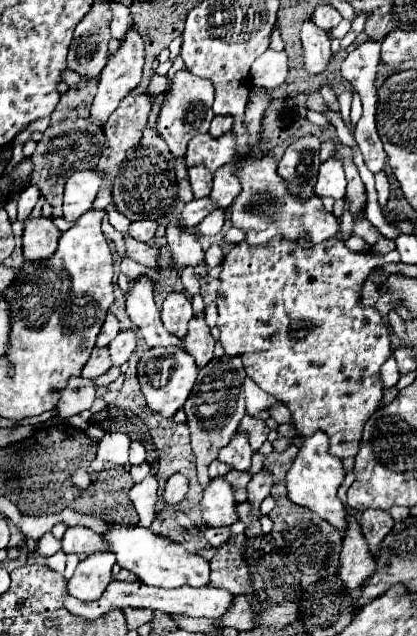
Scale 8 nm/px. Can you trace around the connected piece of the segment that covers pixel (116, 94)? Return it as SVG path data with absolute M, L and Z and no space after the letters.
M129 28L123 42L119 42L119 48L113 54L109 54L105 68L97 78L99 86L97 86L95 100L91 104L91 118L97 126L103 126L109 114L119 106L119 102L141 82L141 70L143 70L143 40L135 28Z

